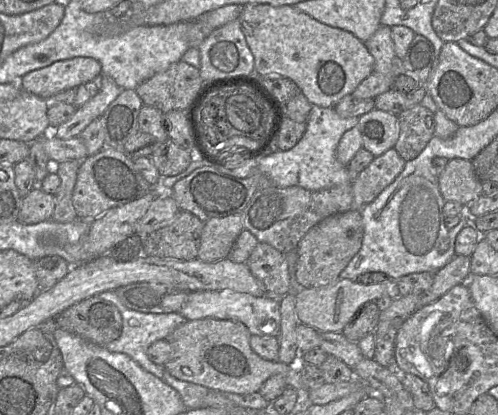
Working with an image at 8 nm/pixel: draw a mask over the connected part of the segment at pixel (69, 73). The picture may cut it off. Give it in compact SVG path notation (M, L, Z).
M74 57L25 74L19 81L23 92L43 99L51 99L56 94L76 89L101 75L101 64L90 57Z

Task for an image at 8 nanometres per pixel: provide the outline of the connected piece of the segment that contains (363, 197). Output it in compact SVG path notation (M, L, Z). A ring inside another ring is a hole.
M393 147L374 157L352 182L355 208L372 202L402 172L405 162Z

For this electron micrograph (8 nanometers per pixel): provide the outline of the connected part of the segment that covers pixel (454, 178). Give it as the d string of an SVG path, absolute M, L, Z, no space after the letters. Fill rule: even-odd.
M461 158L448 160L438 175L439 191L445 201L466 207L482 194L482 182L475 174L471 161Z

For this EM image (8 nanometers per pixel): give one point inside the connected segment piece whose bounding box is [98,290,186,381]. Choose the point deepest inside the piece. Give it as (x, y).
(139, 330)

